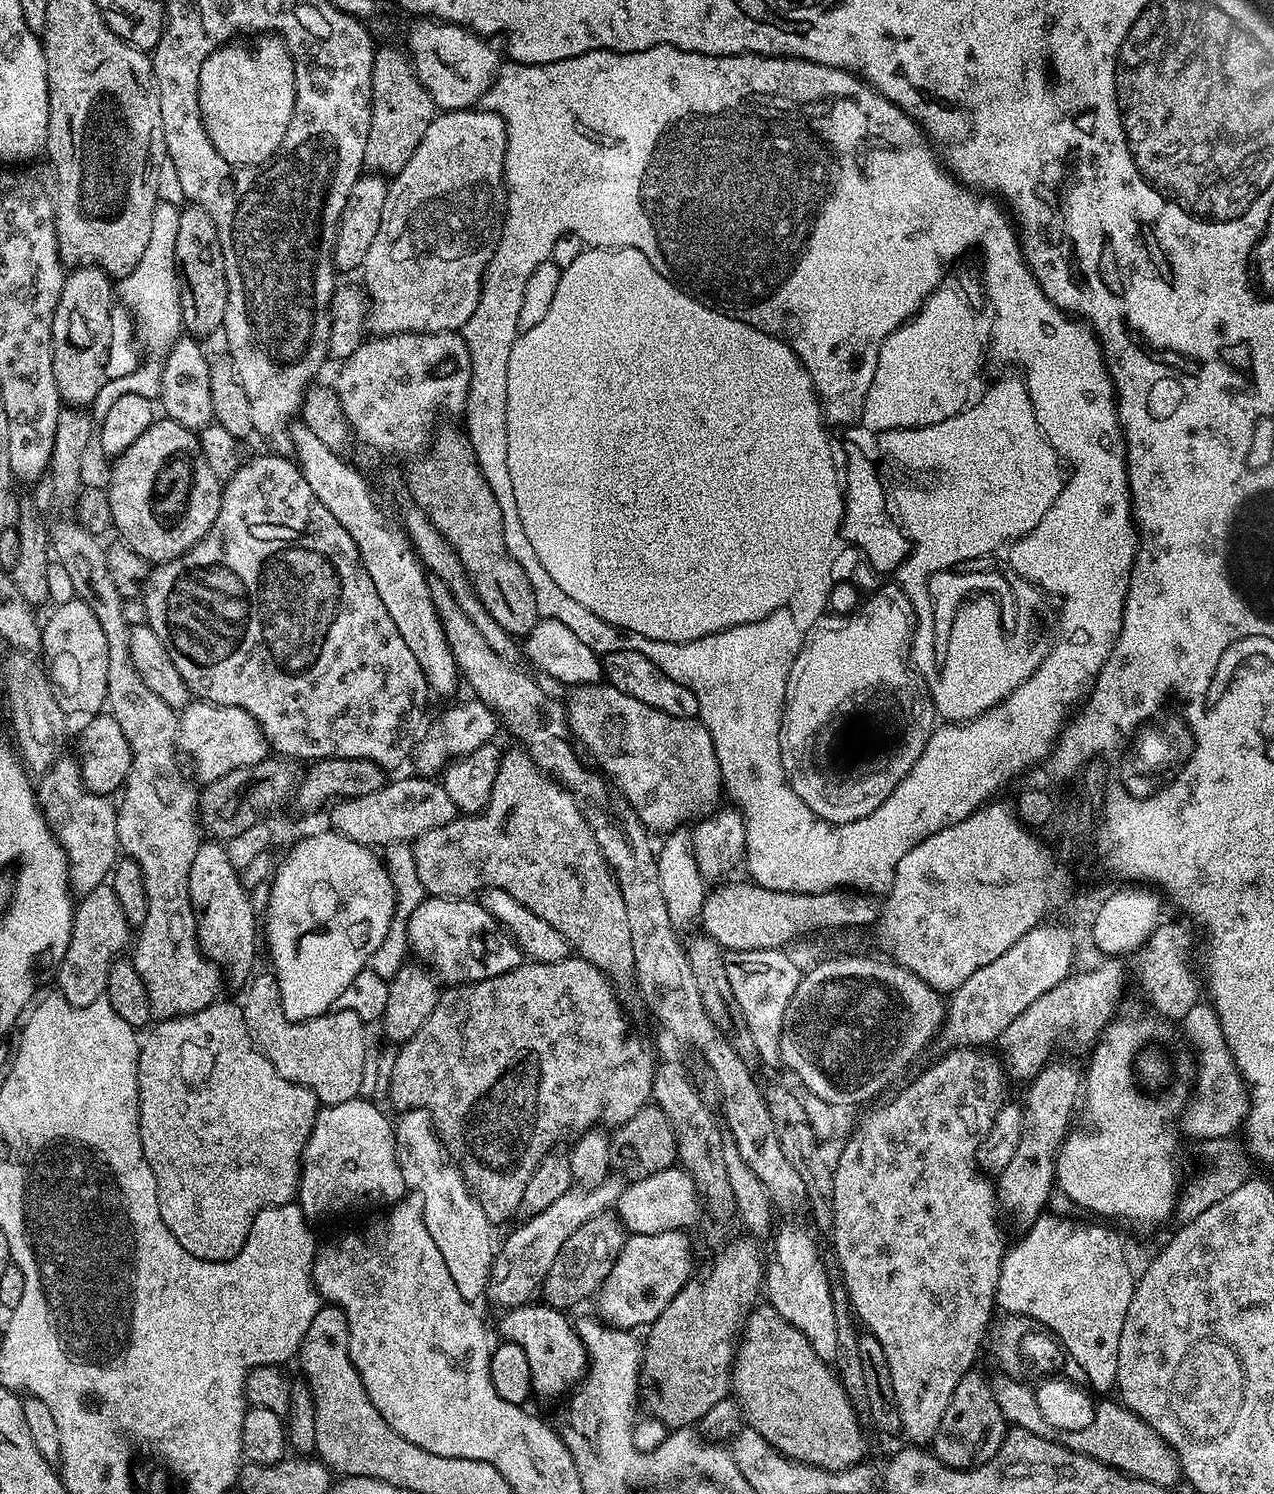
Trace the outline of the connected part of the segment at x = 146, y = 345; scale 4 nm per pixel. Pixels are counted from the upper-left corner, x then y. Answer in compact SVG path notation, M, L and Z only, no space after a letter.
M161 201L157 203L154 220L151 222L150 241L139 266L116 284L119 301L133 317L137 345L145 350L145 359L157 356L158 366L164 366L169 356L169 348L176 344L183 333L180 279L174 258L179 217L179 207Z

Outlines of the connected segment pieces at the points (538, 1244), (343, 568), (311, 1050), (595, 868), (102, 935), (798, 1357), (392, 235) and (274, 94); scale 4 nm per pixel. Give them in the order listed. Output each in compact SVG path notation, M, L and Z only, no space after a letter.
M610 1174L598 1186L566 1192L537 1216L525 1219L520 1224L521 1228L516 1229L501 1248L499 1245L495 1253L486 1300L497 1304L500 1310L520 1308L529 1303L535 1297L532 1295L535 1292L537 1295L543 1289L546 1274L550 1274L558 1252L562 1250L562 1246L566 1246L566 1238L570 1238L570 1234L574 1234L574 1230L578 1230L582 1222L590 1222L590 1218L605 1215L609 1210L615 1209L625 1187L623 1175Z
M256 456L249 464L248 461L241 463L239 470L223 485L220 493L220 509L218 510L218 518L214 522L214 526L210 526L210 530L206 535L190 551L184 553L183 556L180 556L177 560L169 560L167 564L155 565L149 571L148 579L142 589L144 612L148 615L146 623L148 627L154 630L154 634L158 634L158 638L162 638L162 646L166 646L166 650L170 654L170 662L174 662L174 666L178 666L178 674L182 674L182 682L186 682L189 693L193 697L210 704L234 706L235 708L246 710L246 714L250 714L256 719L258 726L264 731L264 736L267 738L273 753L299 762L315 762L317 760L329 760L330 758L362 758L363 760L374 762L379 768L385 770L400 768L407 760L409 763L410 757L413 755L418 743L418 737L425 727L424 707L428 704L428 696L430 697L428 679L424 676L422 666L418 666L418 658L414 658L410 646L406 646L406 641L403 640L402 634L398 634L398 626L394 626L394 618L390 618L386 606L382 604L382 598L378 596L378 590L374 588L374 582L370 578L370 574L360 557L358 546L354 544L354 538L350 538L350 534L342 526L342 522L338 522L338 518L334 518L334 514L330 514L330 510L326 510L326 506L322 506L322 502L318 502L314 490L310 490L310 482L306 482L306 478L300 472L297 465L291 459L288 460L282 456Z
M271 971L257 975L243 989L244 1000L242 1007L248 1033L255 1040L257 1048L264 1053L265 1058L286 1078L295 1084L306 1086L316 1095L321 1105L341 1104L350 1102L360 1096L359 1087L362 1085L364 1063L366 1062L367 1042L365 1040L366 1024L358 1014L350 1010L325 1012L323 1016L315 1016L312 1020L291 1020L286 1018L282 1010L282 998L278 990L278 982Z
M515 747L501 755L490 802L481 812L457 815L446 826L426 830L412 844L418 879L428 896L472 898L485 888L506 890L510 898L518 898L542 922L550 922L566 938L569 949L579 959L589 960L613 985L632 984L636 968L630 918L626 918L622 890L594 838L594 830L590 830L576 799L557 780L546 775L523 747Z
M111 883L99 884L79 897L72 914L70 946L66 946L66 954L54 972L64 1002L71 1008L85 1008L90 1006L90 1002L101 999L108 990L110 966L127 944L129 947L133 936L133 925L128 923L126 914L122 914L122 906L118 906L118 898L114 898Z
M767 1302L753 1308L742 1325L736 1345L736 1359L732 1362L732 1392L736 1403L740 1405L740 1411L747 1427L762 1434L762 1438L766 1442L770 1442L770 1446L777 1448L789 1460L801 1464L812 1464L813 1467L824 1468L827 1472L841 1472L842 1469L850 1468L853 1464L859 1464L865 1459L864 1451L868 1448L868 1440L864 1437L865 1425L861 1424L856 1416L854 1406L851 1405L850 1398L847 1397L846 1390L843 1389L843 1384L834 1371L833 1365L829 1361L818 1358L818 1354L814 1354L814 1346L810 1346L808 1339L794 1326L790 1326L790 1322L786 1322L786 1318L782 1318L782 1314L778 1314L778 1310L774 1310L772 1305Z
M461 110L459 112L441 111L426 126L418 150L410 154L410 162L391 177L386 194L386 206L382 206L382 222L378 222L378 234L374 234L374 243L366 250L362 265L364 272L363 287L370 301L368 310L368 328L376 336L397 336L407 332L460 332L470 314L478 306L480 283L484 281L484 271L500 241L500 231L504 225L504 214L508 211L508 189L504 187L504 158L506 156L506 126L497 112L487 110Z
M264 34L257 40L259 41L250 47L244 44L236 44L240 42L225 43L208 56L200 68L199 106L203 124L205 125L206 131L208 131L208 140L214 148L218 150L218 154L222 155L223 160L232 167L256 167L259 164L264 164L265 161L270 159L278 149L280 149L282 140L285 138L286 129L288 128L288 124L290 124L295 96L298 91L298 73L295 66L295 58L289 51L288 46L284 43L283 39L275 34Z

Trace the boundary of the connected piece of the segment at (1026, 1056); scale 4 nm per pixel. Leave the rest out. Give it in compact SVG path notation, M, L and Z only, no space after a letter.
M1116 958L1105 959L1105 964L1092 968L1089 972L1073 971L1054 990L1048 990L1038 998L1006 1030L998 1041L999 1055L1007 1075L1016 1080L1031 1082L1053 1059L1052 1051L1059 1044L1069 1044L1072 1048L1091 1049L1104 1034L1104 1029L1117 1019L1116 1007L1124 996L1124 968Z

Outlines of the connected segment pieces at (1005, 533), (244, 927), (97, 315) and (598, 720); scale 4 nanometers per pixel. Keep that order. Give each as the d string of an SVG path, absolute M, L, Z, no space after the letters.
M1003 376L997 377L996 380L996 384L990 385L976 404L971 403L958 415L951 416L945 422L938 422L934 426L925 428L895 428L889 432L879 433L877 440L880 441L876 444L877 450L880 451L878 468L882 473L883 483L886 485L887 499L894 503L895 509L899 511L899 516L903 517L904 524L908 525L909 532L912 532L912 536L915 536L917 542L916 553L913 557L905 560L892 574L893 581L910 598L911 606L914 609L920 609L923 606L924 572L955 568L957 564L967 560L983 561L983 556L998 551L1002 544L1015 542L1030 530L1034 530L1032 524L1039 520L1040 513L1047 512L1054 500L1058 498L1058 494L1054 494L1054 490L1057 490L1056 471L1062 466L1051 445L1041 441L1038 437L1036 425L1032 421L1032 413L1028 412L1028 400L1025 400L1023 389L1020 388L1020 384L1016 384L1016 381L1007 380Z
M220 842L201 843L198 854L194 854L194 862L188 871L188 901L196 915L196 939L200 951L219 966L234 983L244 986L253 979L252 967L256 964L256 936L258 940L258 916L248 901L250 892L240 882L240 872L230 866L230 854L227 847Z
M76 266L65 275L62 294L55 307L54 322L51 326L52 353L54 354L54 380L58 386L61 401L74 408L90 406L100 388L107 380L105 364L110 346L110 318L114 305L114 286L101 268L95 266Z
M607 682L581 684L569 692L566 696L566 700L569 700L566 715L571 735L589 757L592 755L596 759L595 767L611 781L615 791L628 799L637 818L649 833L669 834L676 829L683 829L688 824L687 820L699 822L717 811L722 797L720 767L712 736L699 719L683 720L662 710L654 710L646 706L646 702L638 702L638 698L622 694L622 690Z

